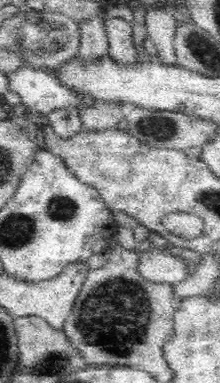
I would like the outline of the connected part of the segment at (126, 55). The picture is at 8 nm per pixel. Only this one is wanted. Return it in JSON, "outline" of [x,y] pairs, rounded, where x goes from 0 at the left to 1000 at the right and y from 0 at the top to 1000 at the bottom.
{"outline":[[[536,44],[495,47],[482,55],[482,84],[495,102],[486,146],[559,164],[623,159],[623,133],[605,112],[600,65]]]}

